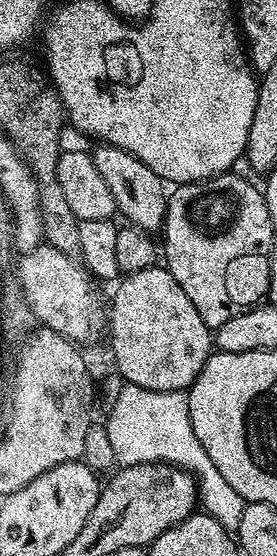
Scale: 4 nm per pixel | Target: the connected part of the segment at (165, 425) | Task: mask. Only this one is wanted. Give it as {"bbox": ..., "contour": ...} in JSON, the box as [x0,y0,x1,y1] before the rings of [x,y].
{"bbox":[103,384,246,531],"contour":[[[128,384],[122,387],[113,402],[109,422],[103,426],[110,436],[115,462],[121,466],[167,462],[190,471],[197,479],[199,502],[204,513],[223,524],[226,530],[236,531],[246,501],[235,492],[235,488],[231,488],[231,484],[227,484],[227,480],[223,480],[219,468],[211,464],[211,456],[203,452],[195,428],[191,428],[188,397],[180,390],[148,390]]]}

